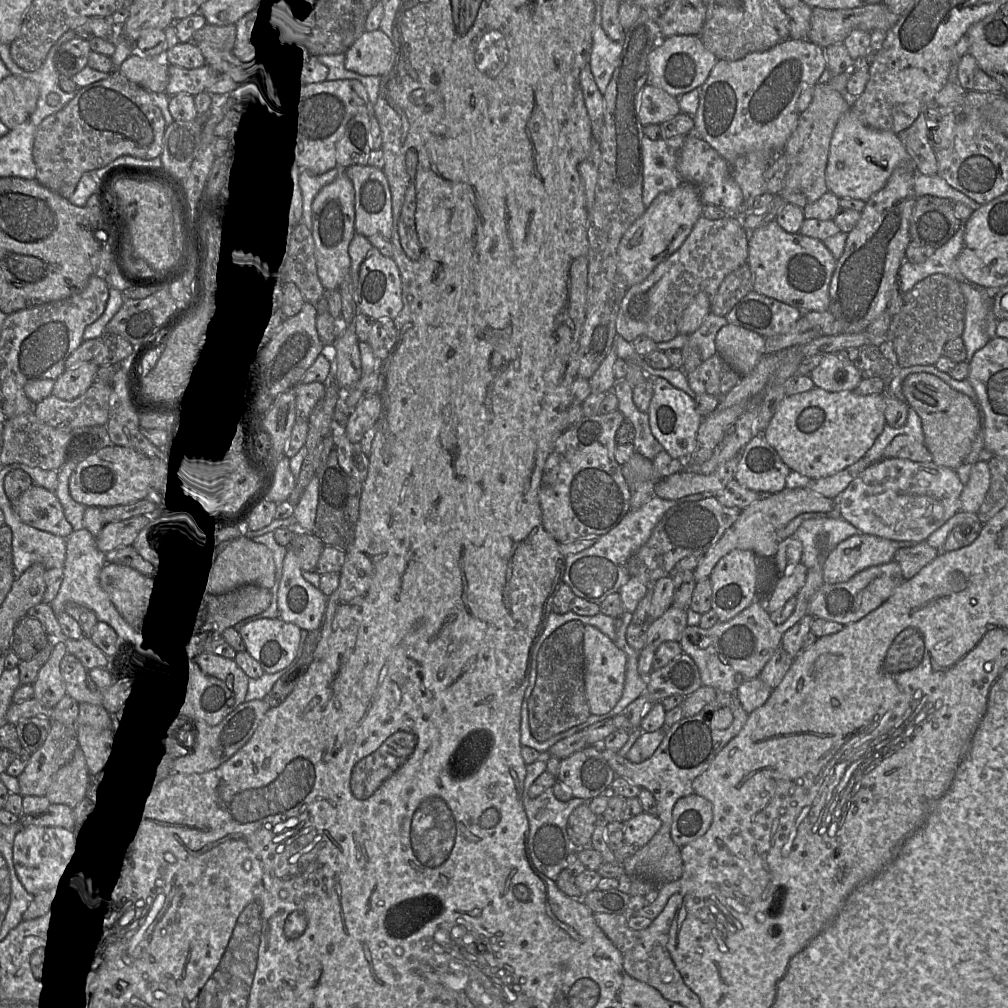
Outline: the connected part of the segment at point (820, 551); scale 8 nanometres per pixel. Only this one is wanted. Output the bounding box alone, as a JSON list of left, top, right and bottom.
[793,518,860,569]

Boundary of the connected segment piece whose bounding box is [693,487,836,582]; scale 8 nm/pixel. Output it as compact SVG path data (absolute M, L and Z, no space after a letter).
M797 488L775 493L759 493L761 498L742 510L736 522L728 528L718 542L700 559L693 571L696 582L709 579L718 561L735 549L750 550L756 556L775 557L779 541L777 531L784 528L791 520L804 513L831 512L836 507L836 500L824 497L808 488Z

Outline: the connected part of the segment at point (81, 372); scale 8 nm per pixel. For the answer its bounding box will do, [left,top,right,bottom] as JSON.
[51,361,98,401]

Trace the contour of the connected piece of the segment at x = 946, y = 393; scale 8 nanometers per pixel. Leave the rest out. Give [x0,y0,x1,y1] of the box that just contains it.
[903,373,981,470]

